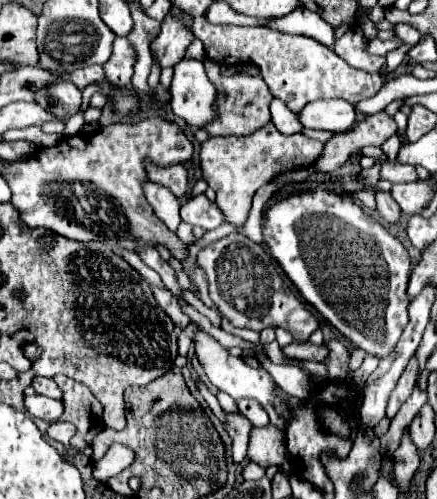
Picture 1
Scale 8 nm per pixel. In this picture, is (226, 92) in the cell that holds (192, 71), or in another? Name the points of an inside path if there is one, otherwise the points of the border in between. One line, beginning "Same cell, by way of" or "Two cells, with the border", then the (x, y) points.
Two cells, with the border (202, 61), (205, 72), (208, 74), (209, 80), (215, 85), (217, 91), (217, 97), (213, 106), (216, 112), (216, 120), (210, 121), (202, 128)

